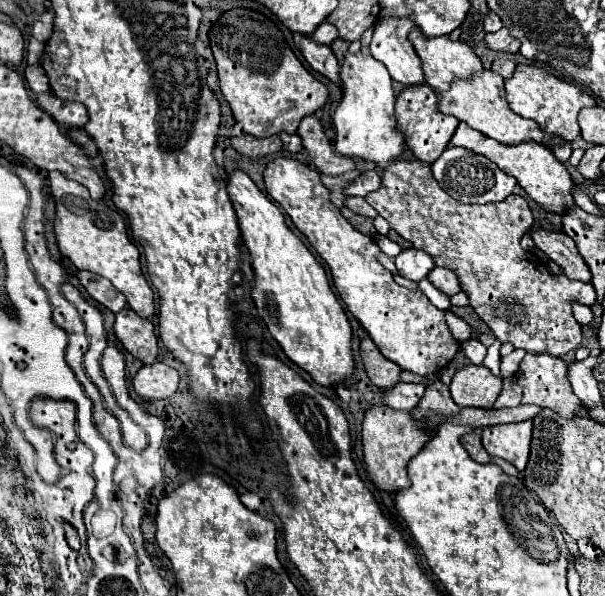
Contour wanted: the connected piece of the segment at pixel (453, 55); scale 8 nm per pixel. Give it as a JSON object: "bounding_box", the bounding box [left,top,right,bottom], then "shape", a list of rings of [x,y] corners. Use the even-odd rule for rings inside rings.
{"bounding_box":[408,30,484,92],"shape":[[[412,30],[408,40],[412,42],[416,54],[420,56],[422,60],[422,68],[424,68],[424,80],[426,84],[436,90],[436,92],[446,92],[450,88],[450,82],[454,78],[472,78],[476,72],[482,72],[484,66],[482,66],[482,60],[478,58],[478,54],[462,44],[462,42],[450,42],[446,36],[438,36],[438,38],[424,38],[420,30]]]}

